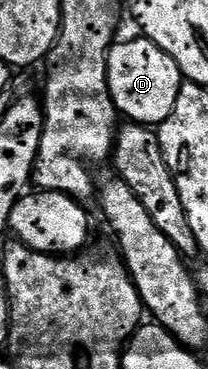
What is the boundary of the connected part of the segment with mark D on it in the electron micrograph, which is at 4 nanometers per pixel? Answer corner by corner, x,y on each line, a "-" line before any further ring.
137,37
115,42
109,51
109,89
117,110
129,121
149,127
161,126
179,99
184,76
175,59
150,39

